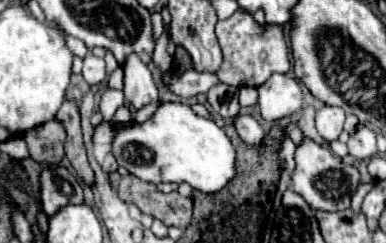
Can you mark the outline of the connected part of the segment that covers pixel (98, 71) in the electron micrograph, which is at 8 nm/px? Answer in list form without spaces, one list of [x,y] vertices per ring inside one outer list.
[[[89,54],[89,56],[83,60],[83,78],[85,78],[91,86],[103,82],[103,78],[105,78],[105,60]]]

